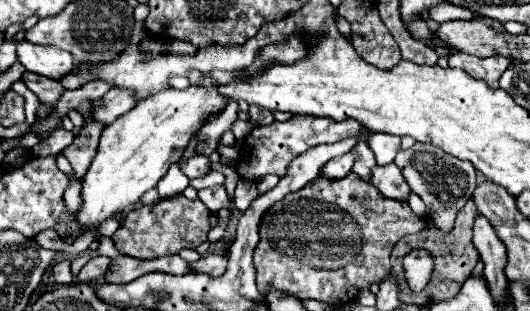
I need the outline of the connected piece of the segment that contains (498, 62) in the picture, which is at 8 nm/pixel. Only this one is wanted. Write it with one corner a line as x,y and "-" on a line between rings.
455,52
449,58
451,68
465,70
469,76
487,82
489,88
499,86
499,76
509,68
509,64
511,64
511,60
507,60
505,56
477,58
477,56
469,56
469,54
463,54
463,52

